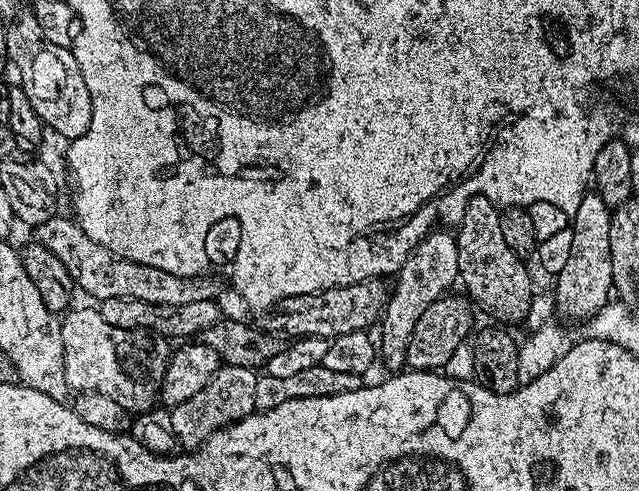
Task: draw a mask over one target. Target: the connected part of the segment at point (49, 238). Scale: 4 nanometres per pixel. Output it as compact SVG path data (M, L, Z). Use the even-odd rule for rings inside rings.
M57 214L48 222L36 225L35 240L65 263L66 269L76 280L78 289L89 294L94 301L98 302L105 298L129 298L149 304L177 306L191 301L215 300L218 297L218 286L211 280L203 280L207 278L184 278L158 270L157 267L145 266L144 263L118 259L100 243L93 242L81 230L76 219L69 218Z

